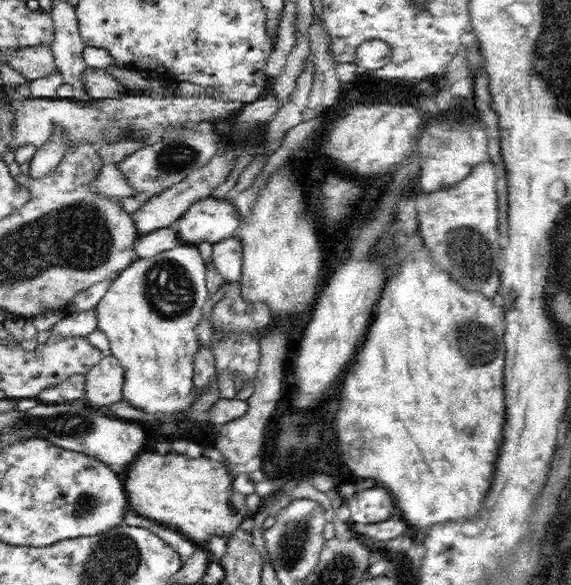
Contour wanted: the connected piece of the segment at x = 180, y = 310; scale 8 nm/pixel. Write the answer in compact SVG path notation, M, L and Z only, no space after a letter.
M182 242L180 246L158 252L146 259L138 258L130 264L128 269L114 279L97 307L98 328L109 339L113 357L116 357L124 368L123 401L158 419L156 429L166 439L176 437L189 441L192 439L192 433L198 433L198 439L202 439L210 432L205 418L200 419L198 425L186 423L191 420L190 411L196 399L204 393L204 389L199 389L195 384L194 355L198 349L198 337L194 330L201 319L202 305L210 297L205 269L206 264L196 243Z

